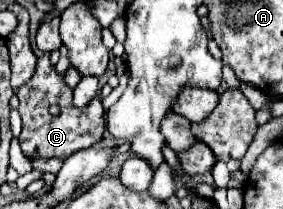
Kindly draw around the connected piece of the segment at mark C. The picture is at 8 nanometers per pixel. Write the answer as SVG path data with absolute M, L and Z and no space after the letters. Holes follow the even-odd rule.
M49 54L39 56L33 78L19 88L17 98L19 98L19 114L23 120L19 144L27 158L33 158L33 154L35 154L41 158L65 160L79 150L91 148L105 134L101 100L93 98L85 108L75 108L73 106L73 88L69 88L67 82L63 80L63 76L57 74L55 66L49 60ZM53 104L57 104L61 108L61 112L57 116L51 116L51 112L49 112L49 108Z

